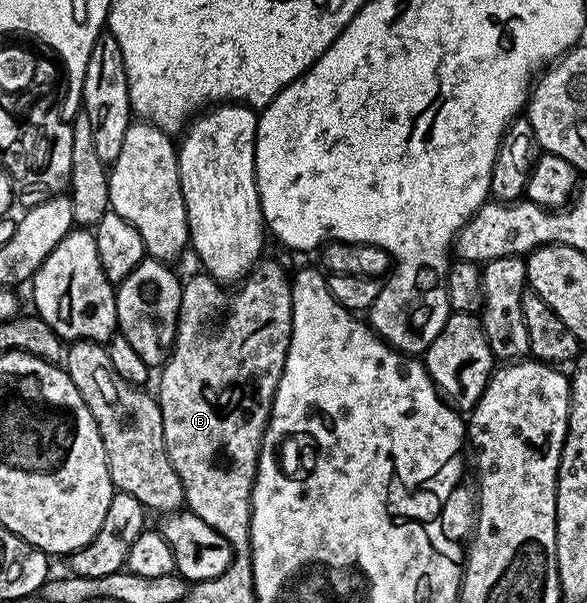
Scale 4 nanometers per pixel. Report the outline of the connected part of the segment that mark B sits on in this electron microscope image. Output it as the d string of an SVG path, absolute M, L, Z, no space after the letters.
M261 260L256 268L248 274L246 280L231 293L231 288L225 287L207 273L197 272L197 277L183 282L180 290L180 319L176 322L176 344L173 345L168 360L164 362L160 373L160 393L158 400L162 411L164 424L164 442L170 463L174 471L178 471L178 479L182 479L184 487L184 500L187 508L197 513L207 525L214 527L225 535L232 533L252 532L252 488L256 482L256 468L260 458L260 444L264 439L264 428L268 426L268 419L272 416L272 404L280 376L286 363L288 344L292 338L292 282L289 274L284 274L284 269L276 261Z

